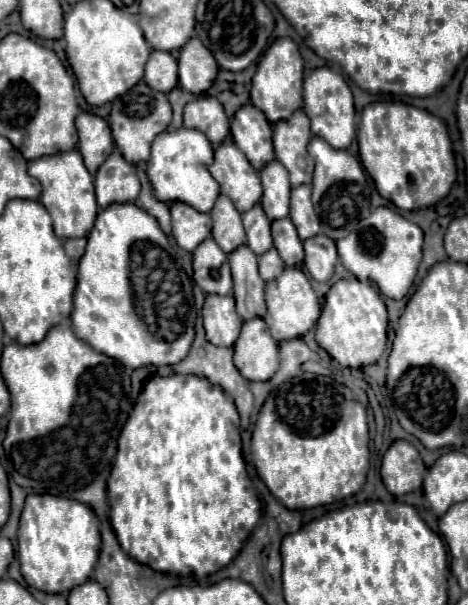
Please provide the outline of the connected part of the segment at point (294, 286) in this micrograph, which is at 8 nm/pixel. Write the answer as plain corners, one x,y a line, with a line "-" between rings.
286,267
278,279
266,283
266,305
268,313
264,321
268,323
268,329
276,341
296,339
306,335
310,329
316,327
316,321
320,317
320,301
308,277
298,267

